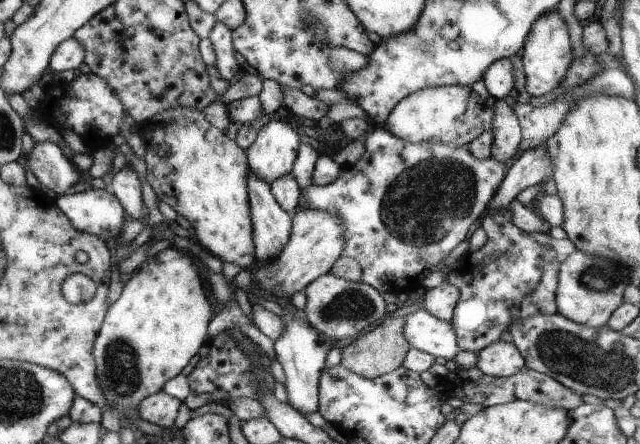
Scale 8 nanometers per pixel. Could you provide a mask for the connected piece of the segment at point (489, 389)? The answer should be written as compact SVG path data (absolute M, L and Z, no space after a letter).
M526 365L518 369L513 376L498 378L484 374L477 366L471 370L460 367L449 372L445 377L439 378L436 392L439 396L448 401L451 397L458 397L464 403L483 403L485 406L506 404L515 400L527 400L535 404L550 406L551 408L561 408L570 411L584 404L582 394L569 389L554 377L529 369Z

